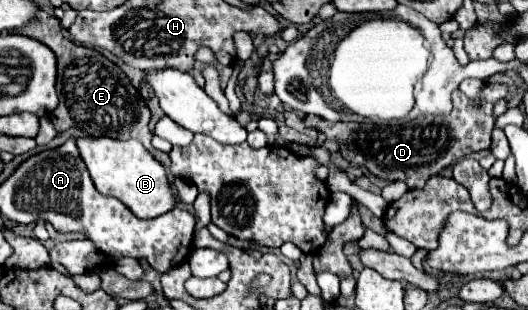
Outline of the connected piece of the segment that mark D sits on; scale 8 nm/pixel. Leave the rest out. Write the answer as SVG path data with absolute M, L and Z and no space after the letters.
M488 83L480 95L480 101L470 101L464 93L454 91L452 101L454 101L454 109L450 115L444 117L418 117L414 121L408 123L398 123L398 125L372 125L372 123L330 123L326 119L318 119L314 115L306 115L304 117L304 125L310 129L316 129L320 133L324 133L326 137L332 137L338 141L340 145L340 153L344 155L346 161L354 163L354 165L364 165L370 173L374 173L376 177L382 179L390 179L390 181L404 181L408 187L416 189L416 187L424 187L424 183L432 177L438 175L442 169L450 167L452 163L456 163L458 159L480 151L480 149L488 149L492 145L492 129L494 129L494 105L498 99L502 99L508 93L506 85L498 85L498 83Z

